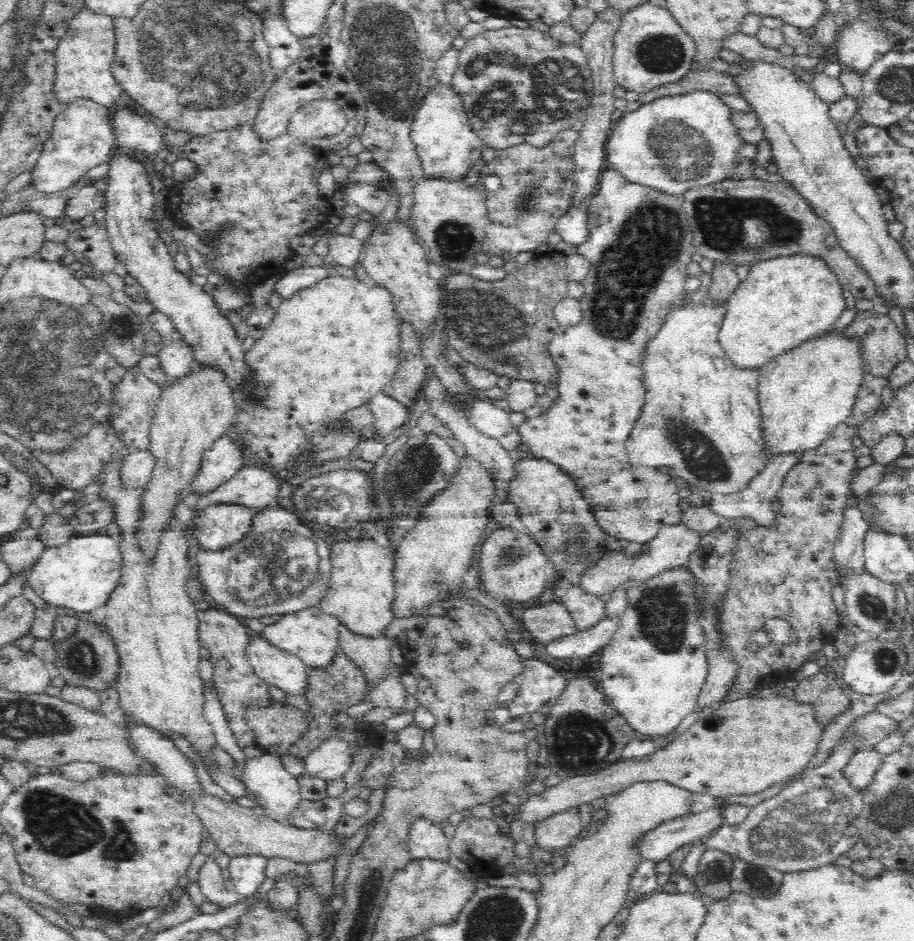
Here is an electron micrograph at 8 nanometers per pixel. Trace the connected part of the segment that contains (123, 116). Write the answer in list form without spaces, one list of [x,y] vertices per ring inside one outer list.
[[[128,106],[114,112],[112,132],[117,148],[129,148],[132,152],[140,152],[142,157],[170,146],[165,144],[162,129],[154,125],[151,118],[140,116]]]

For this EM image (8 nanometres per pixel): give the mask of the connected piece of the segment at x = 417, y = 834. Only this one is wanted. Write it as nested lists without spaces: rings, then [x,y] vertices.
[[[426,820],[414,824],[409,836],[410,856],[413,860],[432,859],[446,862],[455,857],[442,827]]]

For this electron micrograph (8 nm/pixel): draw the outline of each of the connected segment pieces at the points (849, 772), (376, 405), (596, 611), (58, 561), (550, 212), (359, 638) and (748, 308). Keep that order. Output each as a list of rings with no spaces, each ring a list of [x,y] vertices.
[[[862,749],[853,754],[841,774],[848,780],[854,791],[861,793],[868,788],[868,784],[872,783],[882,762],[880,754],[874,749]]]
[[[384,392],[376,394],[368,404],[370,404],[371,411],[376,415],[376,426],[381,434],[388,435],[406,421],[407,406]]]
[[[581,584],[570,585],[561,601],[574,617],[576,626],[580,631],[596,626],[605,616],[604,611],[606,610],[606,606],[604,605],[604,600],[600,595],[588,592]]]
[[[103,532],[72,536],[58,548],[47,548],[31,568],[27,580],[35,593],[48,604],[72,608],[77,613],[90,613],[107,604],[122,575],[120,540]]]
[[[564,127],[544,148],[518,145],[495,153],[495,159],[487,163],[483,172],[483,175],[498,176],[501,180],[501,187],[496,191],[483,190],[490,222],[482,247],[485,255],[508,261],[520,252],[535,251],[548,243],[548,236],[555,230],[556,218],[574,203],[577,191],[575,146],[578,139],[579,132]]]
[[[339,623],[339,650],[363,668],[369,678],[369,686],[373,686],[392,670],[390,639],[385,636],[364,636]]]
[[[794,252],[781,254],[767,260],[760,260],[751,266],[748,277],[742,282],[728,299],[728,314],[720,330],[720,343],[732,356],[735,364],[740,366],[762,366],[777,356],[812,340],[827,335],[842,312],[847,310],[844,298],[844,285],[840,275],[830,267],[830,263],[811,252]]]

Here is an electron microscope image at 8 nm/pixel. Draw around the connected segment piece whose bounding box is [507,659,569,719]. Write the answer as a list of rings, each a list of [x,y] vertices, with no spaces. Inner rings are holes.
[[[526,659],[524,664],[525,671],[517,696],[507,705],[511,711],[511,718],[525,719],[528,714],[538,712],[542,706],[554,702],[569,683],[564,678],[564,673],[550,666],[547,661]]]

